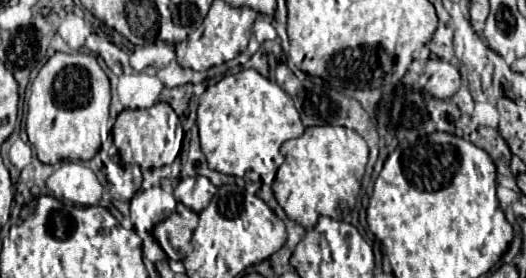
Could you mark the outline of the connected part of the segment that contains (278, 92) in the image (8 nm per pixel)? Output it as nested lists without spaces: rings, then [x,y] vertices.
[[[253,68],[241,70],[237,74],[229,74],[203,92],[199,108],[197,108],[197,126],[199,126],[201,150],[207,158],[209,168],[223,172],[223,174],[231,174],[231,176],[241,176],[241,178],[255,172],[265,184],[273,182],[275,172],[283,162],[279,154],[281,144],[291,138],[301,136],[305,130],[305,126],[301,124],[299,112],[293,106],[293,100],[283,92],[283,88],[263,78]]]

